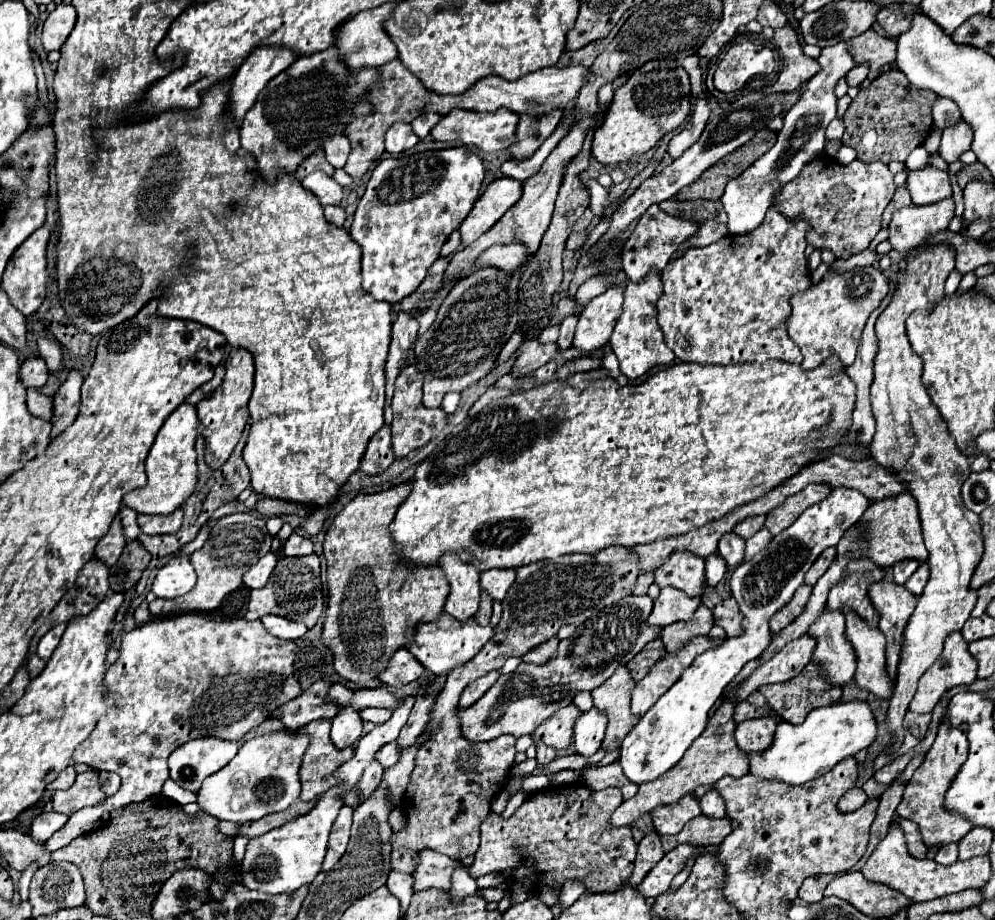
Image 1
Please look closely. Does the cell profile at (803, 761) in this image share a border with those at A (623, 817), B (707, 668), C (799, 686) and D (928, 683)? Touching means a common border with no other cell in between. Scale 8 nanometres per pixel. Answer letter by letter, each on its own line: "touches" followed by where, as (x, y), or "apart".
A: touches (749, 763)
B: apart
C: touches (808, 714)
D: apart

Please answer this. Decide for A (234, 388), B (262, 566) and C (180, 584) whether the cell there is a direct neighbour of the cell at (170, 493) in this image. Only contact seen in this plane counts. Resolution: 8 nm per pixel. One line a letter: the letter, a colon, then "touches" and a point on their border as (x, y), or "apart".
A: touches (197, 418)
B: apart
C: apart

